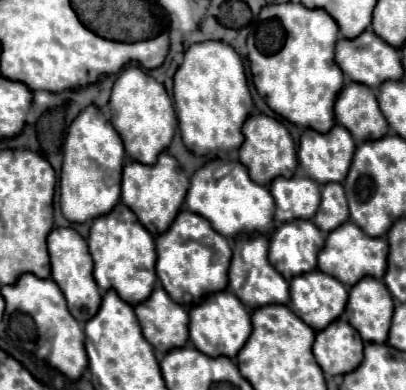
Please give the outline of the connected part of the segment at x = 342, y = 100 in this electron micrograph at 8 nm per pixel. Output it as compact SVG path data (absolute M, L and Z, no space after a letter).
M346 83L334 105L336 123L344 125L356 143L374 141L388 133L386 119L382 117L376 93L362 83Z

